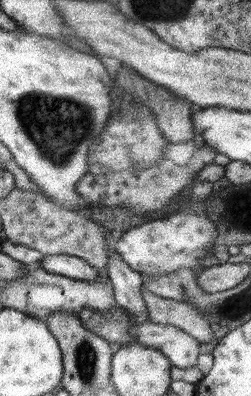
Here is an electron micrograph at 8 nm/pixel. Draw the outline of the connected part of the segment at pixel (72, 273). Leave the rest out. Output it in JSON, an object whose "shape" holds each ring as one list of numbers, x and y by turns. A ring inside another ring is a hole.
{"shape":[[44,255,39,264,47,272,71,279,94,280,104,276,103,272,97,272,91,263,75,255]]}

